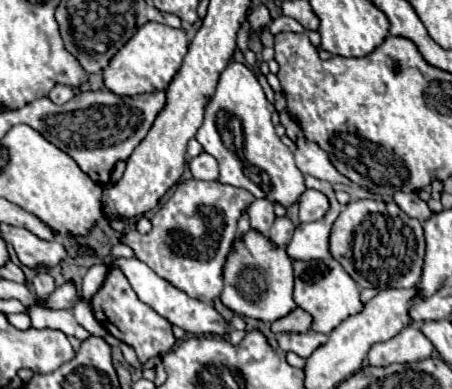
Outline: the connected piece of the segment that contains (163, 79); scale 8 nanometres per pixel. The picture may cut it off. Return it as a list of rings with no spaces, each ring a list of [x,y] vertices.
[[[159,22],[143,24],[103,70],[105,88],[119,96],[135,96],[153,90],[165,90],[181,68],[181,62],[187,54],[185,44],[189,44],[185,30],[175,30]]]

